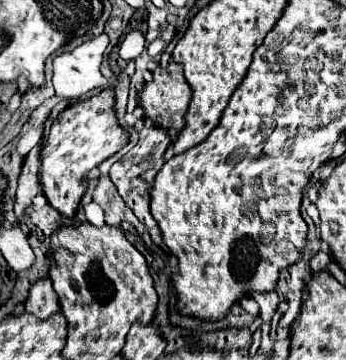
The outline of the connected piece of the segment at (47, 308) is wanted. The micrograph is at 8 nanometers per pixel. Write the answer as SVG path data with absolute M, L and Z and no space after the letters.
M43 278L31 286L29 298L25 302L25 310L41 320L49 318L55 312L61 312L59 296L55 296L55 288L51 288L51 280Z

